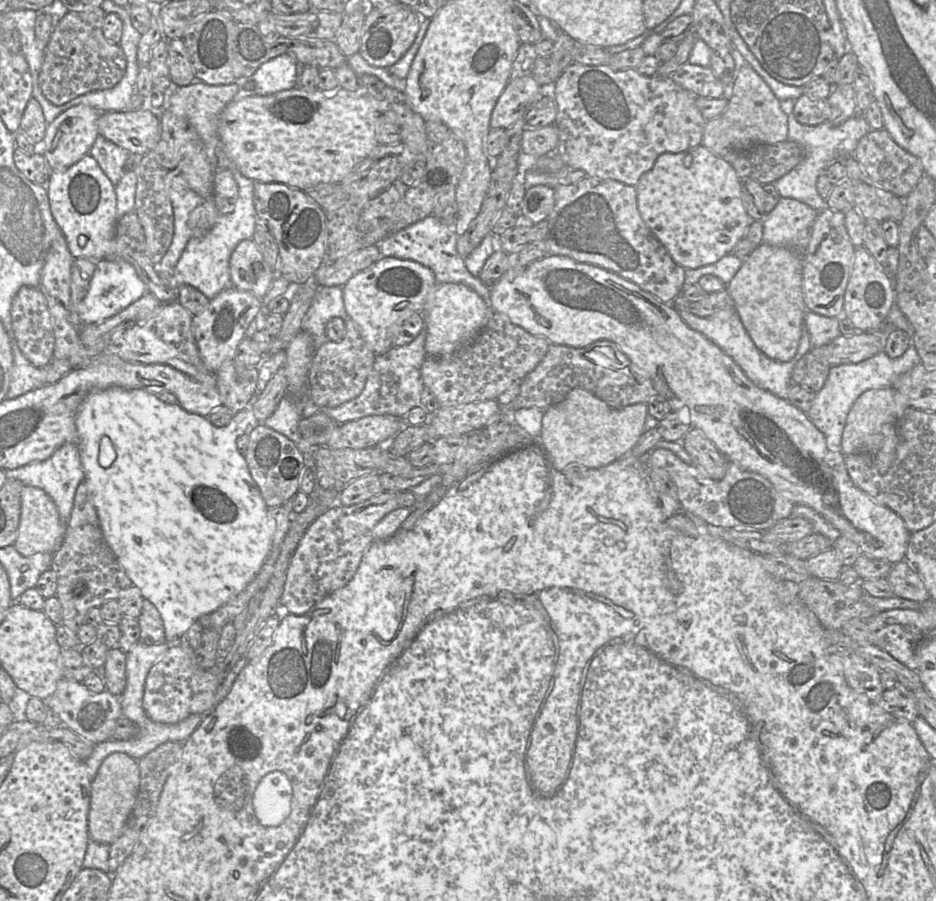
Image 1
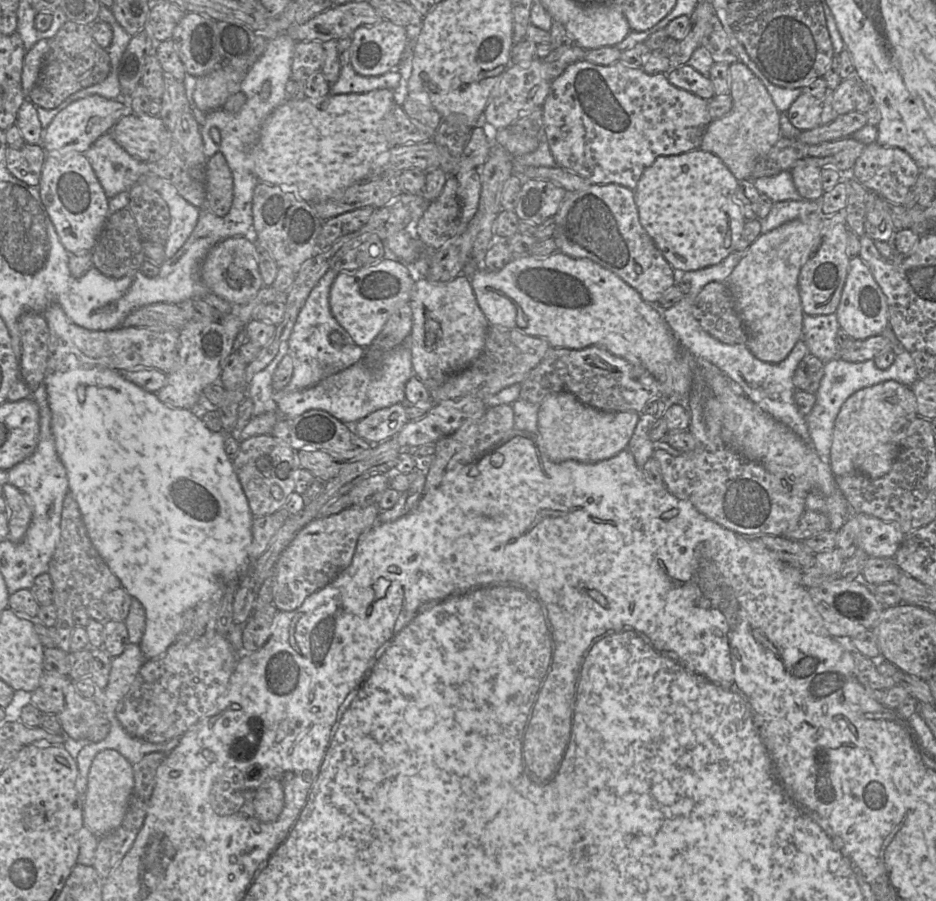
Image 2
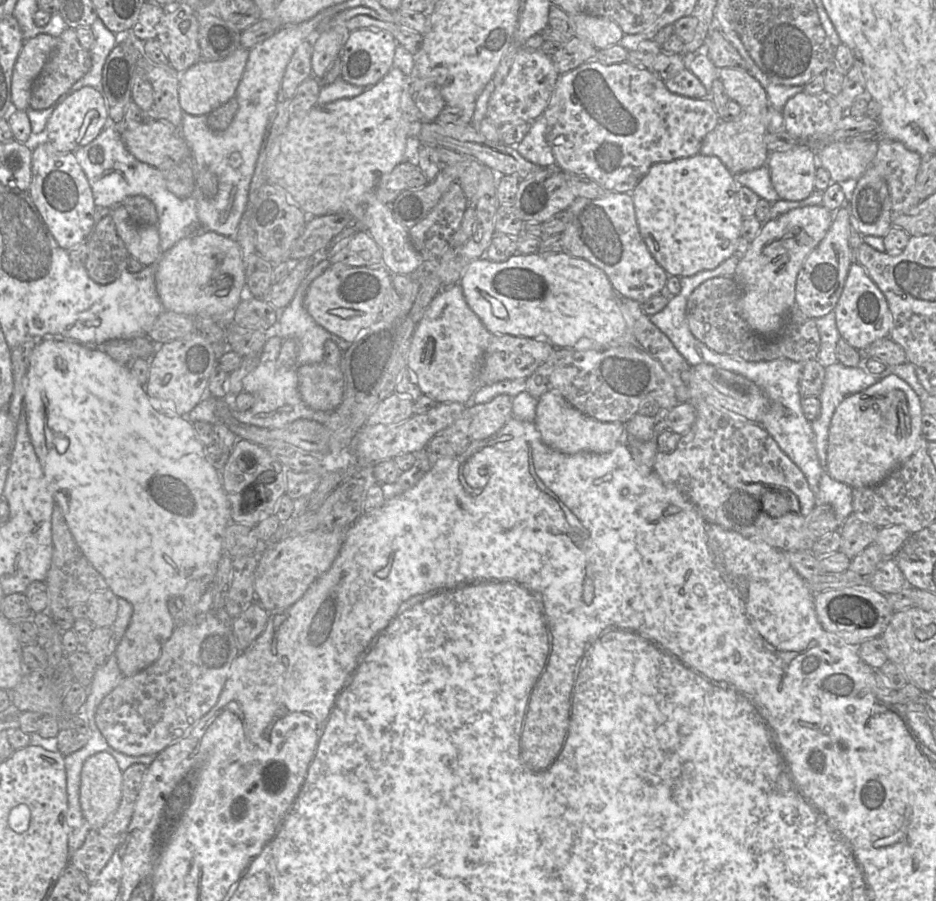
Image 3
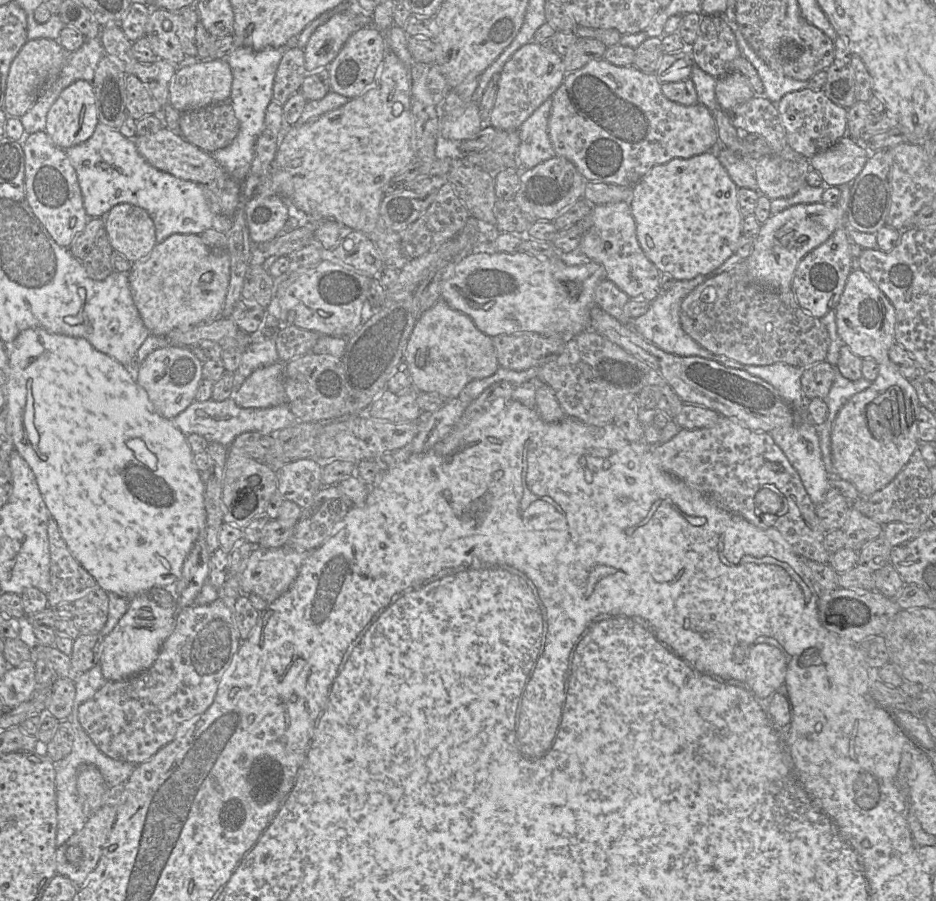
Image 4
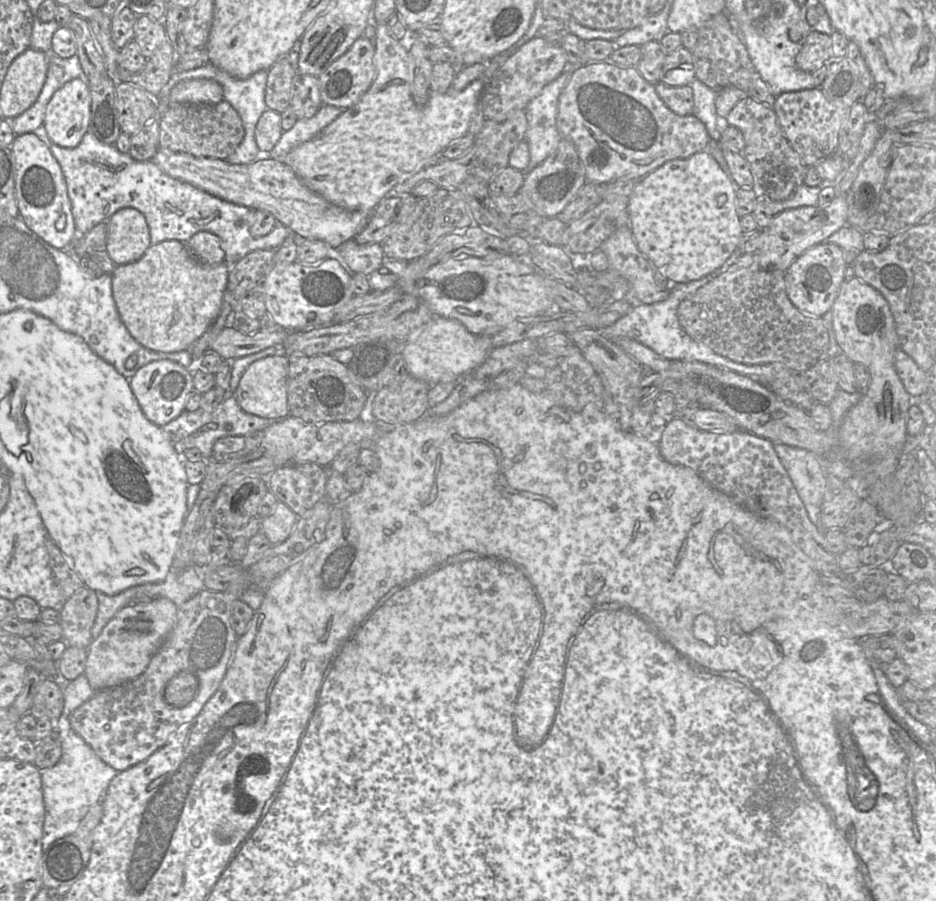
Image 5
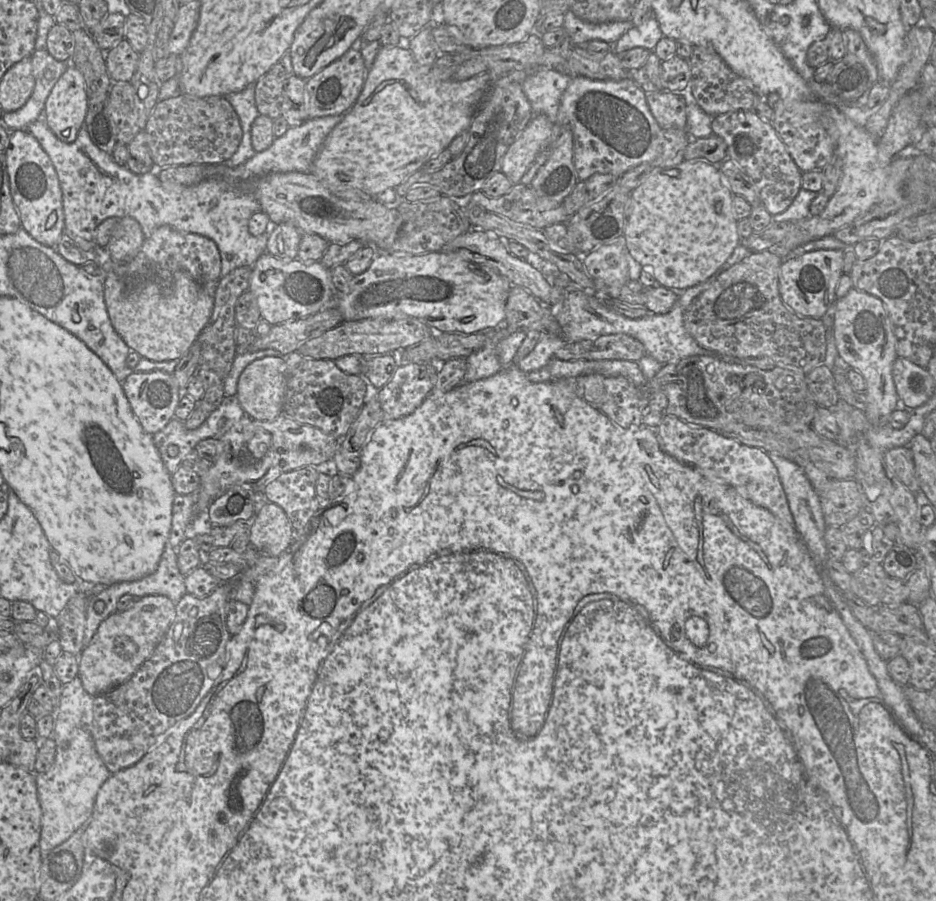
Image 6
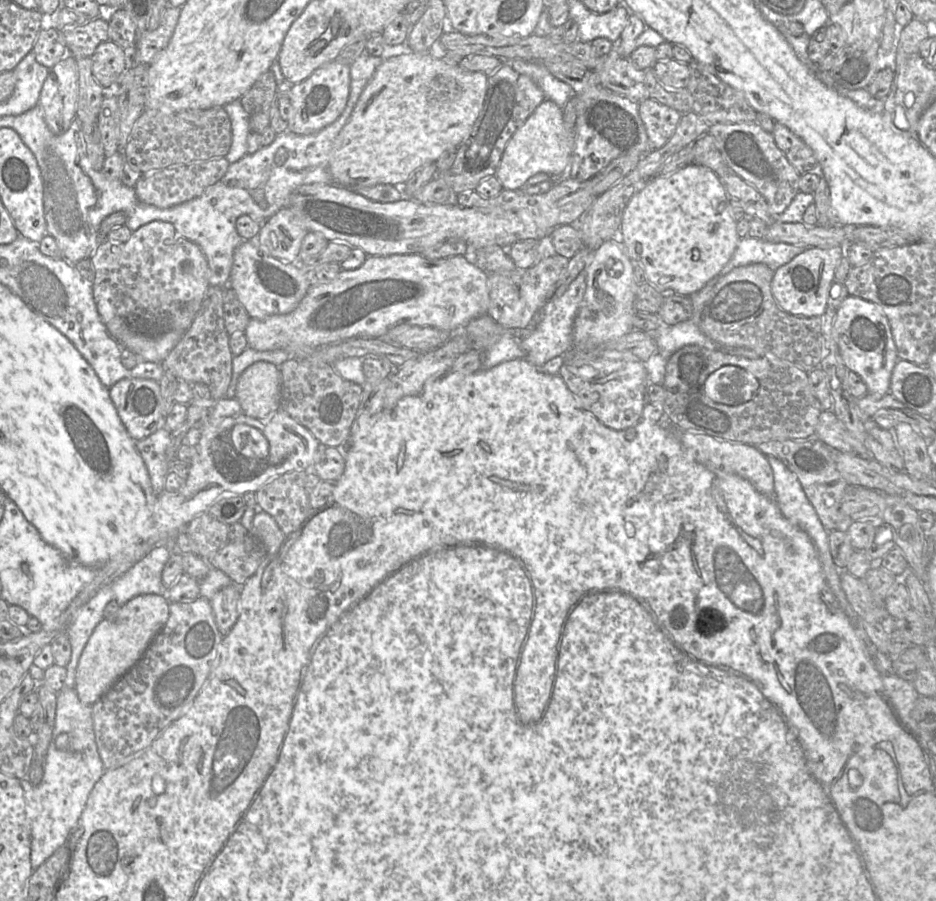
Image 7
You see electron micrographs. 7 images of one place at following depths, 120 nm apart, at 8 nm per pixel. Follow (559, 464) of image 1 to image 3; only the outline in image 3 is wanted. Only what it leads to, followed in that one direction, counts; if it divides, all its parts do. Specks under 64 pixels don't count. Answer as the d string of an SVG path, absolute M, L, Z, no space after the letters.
M547 391L537 400L535 425L542 441L554 450L565 454L580 452L607 453L624 439L625 424L601 422L587 416L570 405L560 394Z

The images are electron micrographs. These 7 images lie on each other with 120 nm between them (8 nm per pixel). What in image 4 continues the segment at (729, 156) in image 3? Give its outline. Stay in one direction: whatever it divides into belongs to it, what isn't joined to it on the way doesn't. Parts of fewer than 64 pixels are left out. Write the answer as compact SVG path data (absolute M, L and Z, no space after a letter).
M731 72L716 79L716 101L718 107L726 112L755 97L748 80L739 72Z

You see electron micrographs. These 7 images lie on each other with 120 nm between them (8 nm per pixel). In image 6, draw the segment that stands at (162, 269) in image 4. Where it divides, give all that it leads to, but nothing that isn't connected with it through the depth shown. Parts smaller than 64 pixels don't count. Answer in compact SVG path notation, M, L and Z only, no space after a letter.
M112 270L104 280L105 304L114 329L130 349L155 362L179 360L211 317L217 282L199 283L186 272L177 271L170 285L144 282L129 290Z

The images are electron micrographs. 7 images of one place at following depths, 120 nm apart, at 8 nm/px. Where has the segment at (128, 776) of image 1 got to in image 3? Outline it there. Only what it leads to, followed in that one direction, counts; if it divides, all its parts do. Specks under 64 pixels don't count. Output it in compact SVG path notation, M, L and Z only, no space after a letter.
M107 752L86 759L81 770L80 805L91 828L104 825L117 811L121 801L122 770Z

